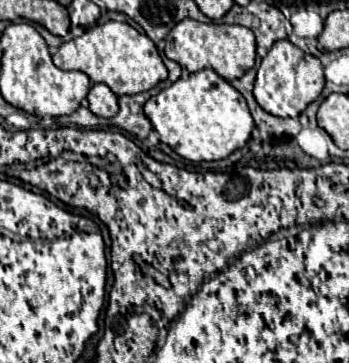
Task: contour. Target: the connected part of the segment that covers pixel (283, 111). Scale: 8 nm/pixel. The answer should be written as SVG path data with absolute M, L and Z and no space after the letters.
M283 40L283 42L275 42L269 54L261 60L253 94L265 112L281 118L287 116L297 118L311 102L317 100L323 86L325 86L325 78L323 78L321 62L315 56L299 50L295 44Z

